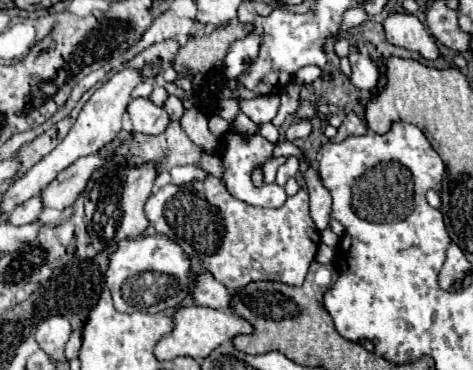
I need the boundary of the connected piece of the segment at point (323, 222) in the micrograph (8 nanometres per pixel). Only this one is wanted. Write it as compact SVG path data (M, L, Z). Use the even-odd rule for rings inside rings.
M310 168L304 176L306 184L308 184L308 194L310 194L310 216L316 224L316 228L322 232L324 228L328 228L330 222L330 214L332 214L332 196L330 192L322 186L320 176Z

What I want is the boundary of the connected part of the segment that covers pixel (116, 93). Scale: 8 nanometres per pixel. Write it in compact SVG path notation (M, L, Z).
M124 68L120 72L116 72L106 84L102 84L92 96L90 100L84 104L76 124L70 128L68 136L48 154L44 156L34 168L30 168L24 176L20 176L18 180L14 180L14 184L10 186L10 190L4 194L4 202L2 202L2 210L4 210L4 216L6 214L12 214L12 210L18 206L18 204L24 204L26 200L30 200L32 196L38 196L66 166L70 166L72 162L76 162L78 158L82 156L88 156L88 154L94 154L94 152L100 152L104 146L112 144L120 130L122 130L122 116L128 108L128 100L130 100L130 92L134 90L136 84L142 82L142 76L140 72L132 70L132 68Z

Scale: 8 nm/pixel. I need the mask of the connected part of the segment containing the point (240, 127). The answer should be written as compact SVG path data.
M240 112L233 122L233 126L238 131L246 132L248 135L256 133L260 128L257 124L252 122L244 113Z

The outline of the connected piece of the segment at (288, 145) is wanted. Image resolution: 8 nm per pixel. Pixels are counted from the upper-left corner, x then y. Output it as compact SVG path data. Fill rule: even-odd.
M282 142L272 152L272 158L280 158L280 156L286 156L286 158L288 156L302 156L302 150L298 146L294 146L292 142Z

